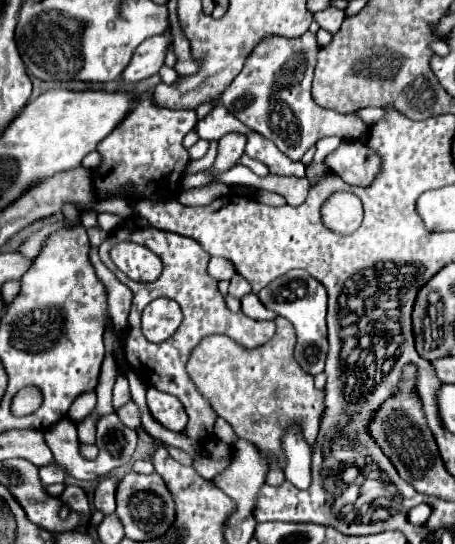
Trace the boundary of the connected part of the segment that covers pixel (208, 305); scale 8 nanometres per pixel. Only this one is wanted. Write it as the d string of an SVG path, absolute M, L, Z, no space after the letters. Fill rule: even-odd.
M129 216L125 218L125 222L119 226L117 232L113 232L101 246L99 246L99 256L103 260L105 266L109 266L109 270L113 270L113 274L117 274L117 278L121 278L121 282L125 282L125 286L129 286L135 294L133 298L133 306L129 312L129 334L125 340L125 354L129 358L129 364L133 370L137 370L139 378L147 384L147 386L155 387L163 392L173 392L185 406L185 412L189 416L189 422L185 426L185 434L191 440L205 440L213 434L213 424L217 420L215 410L211 408L209 400L201 396L201 392L193 386L193 380L187 376L185 364L193 352L193 348L199 344L201 338L211 336L211 334L225 334L229 338L233 338L237 344L245 346L247 350L253 350L257 346L263 346L265 342L269 342L275 334L275 322L261 322L261 320L253 320L249 316L245 316L243 312L231 312L225 304L223 294L217 288L217 280L213 276L209 276L207 272L207 264L211 260L211 256L203 250L203 246L199 242L195 242L193 238L181 236L181 234L173 234L173 232L165 232L165 230L157 230L153 228L149 222L145 222L145 218L139 216ZM119 242L135 242L141 244L145 248L149 248L151 252L155 252L161 262L163 262L163 272L161 276L151 282L133 282L131 278L127 278L113 262L109 256L109 250L113 248L113 244ZM153 298L173 298L181 310L183 310L183 324L181 328L169 338L159 344L149 342L142 333L141 314L143 308L153 300Z

